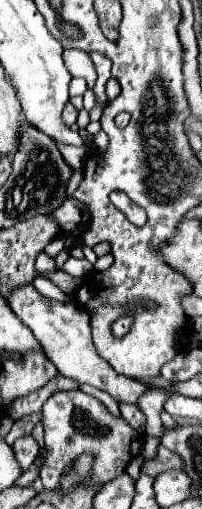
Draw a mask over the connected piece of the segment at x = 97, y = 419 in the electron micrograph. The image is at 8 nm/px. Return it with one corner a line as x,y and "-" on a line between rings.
81,390
55,392
43,404
43,430
45,430
45,448
47,458
39,472
39,478
45,490
59,488
61,476
65,470
73,468
73,462
81,454
93,454
93,464
89,470
89,478
77,482
79,488
103,486
113,482
113,478
121,476
127,464
141,454
141,446
145,444
145,432
133,430
123,418
111,416
111,412
89,394
83,396

